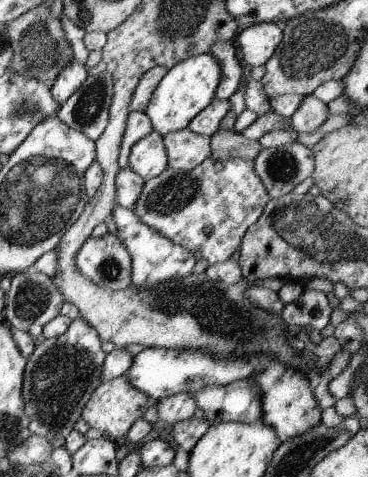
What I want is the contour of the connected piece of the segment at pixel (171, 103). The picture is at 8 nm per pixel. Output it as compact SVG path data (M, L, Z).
M210 53L192 55L168 69L166 75L160 79L160 83L156 85L144 109L144 114L150 119L152 130L162 137L187 128L190 119L205 109L215 98L215 90L219 81L220 65Z

